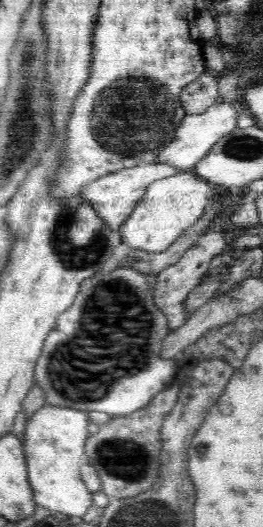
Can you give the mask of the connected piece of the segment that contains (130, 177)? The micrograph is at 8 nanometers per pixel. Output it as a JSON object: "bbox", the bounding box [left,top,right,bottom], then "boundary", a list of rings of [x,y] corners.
{"bbox":[81,162,180,231],"boundary":[[[143,162],[140,166],[107,174],[97,181],[85,185],[81,194],[85,203],[91,203],[93,209],[99,213],[99,219],[103,219],[112,228],[112,231],[115,231],[119,230],[135,206],[144,198],[149,184],[177,174],[180,174],[180,170],[173,166],[167,166],[165,163]]]}

